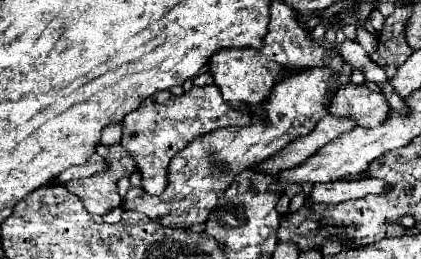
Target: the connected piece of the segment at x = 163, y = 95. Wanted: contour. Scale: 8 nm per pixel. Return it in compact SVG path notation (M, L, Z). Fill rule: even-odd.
M217 85L193 87L189 93L183 93L183 95L171 95L169 91L157 91L155 95L147 97L139 109L125 115L121 143L129 151L129 155L133 155L137 161L137 169L143 177L141 187L149 195L161 195L161 191L165 189L165 171L173 157L171 149L181 151L193 139L205 135L207 131L227 127L227 125L243 127L249 121L251 117L245 109L243 111L233 109L229 103L225 103Z

